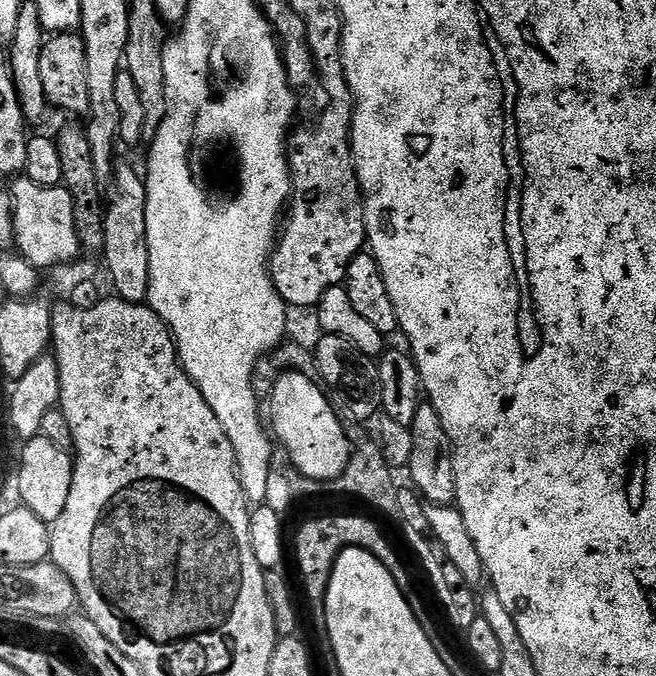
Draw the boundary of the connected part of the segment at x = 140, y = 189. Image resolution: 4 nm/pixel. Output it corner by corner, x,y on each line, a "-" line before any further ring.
132,164
115,165
115,179
110,185
112,197
107,197
104,214
104,251
102,259
108,263
115,295
131,304
148,299
150,282
150,254
146,242
146,194
149,185
140,181
140,172

